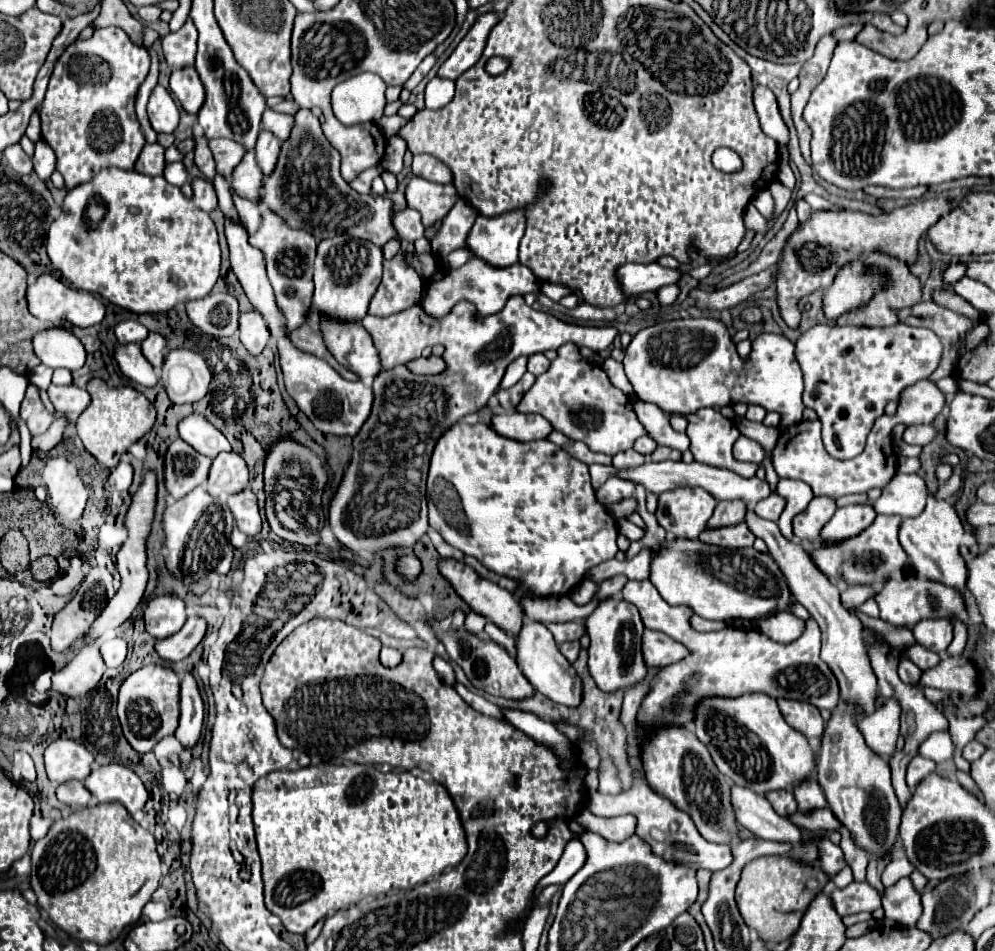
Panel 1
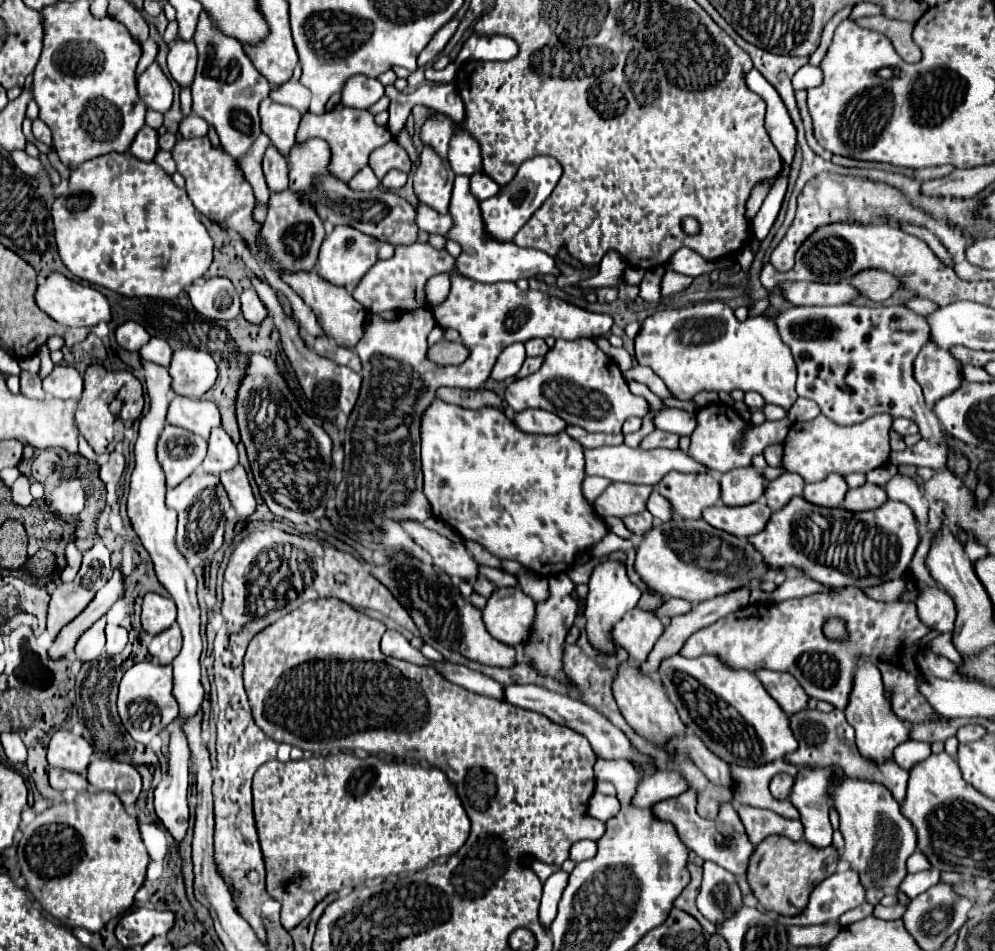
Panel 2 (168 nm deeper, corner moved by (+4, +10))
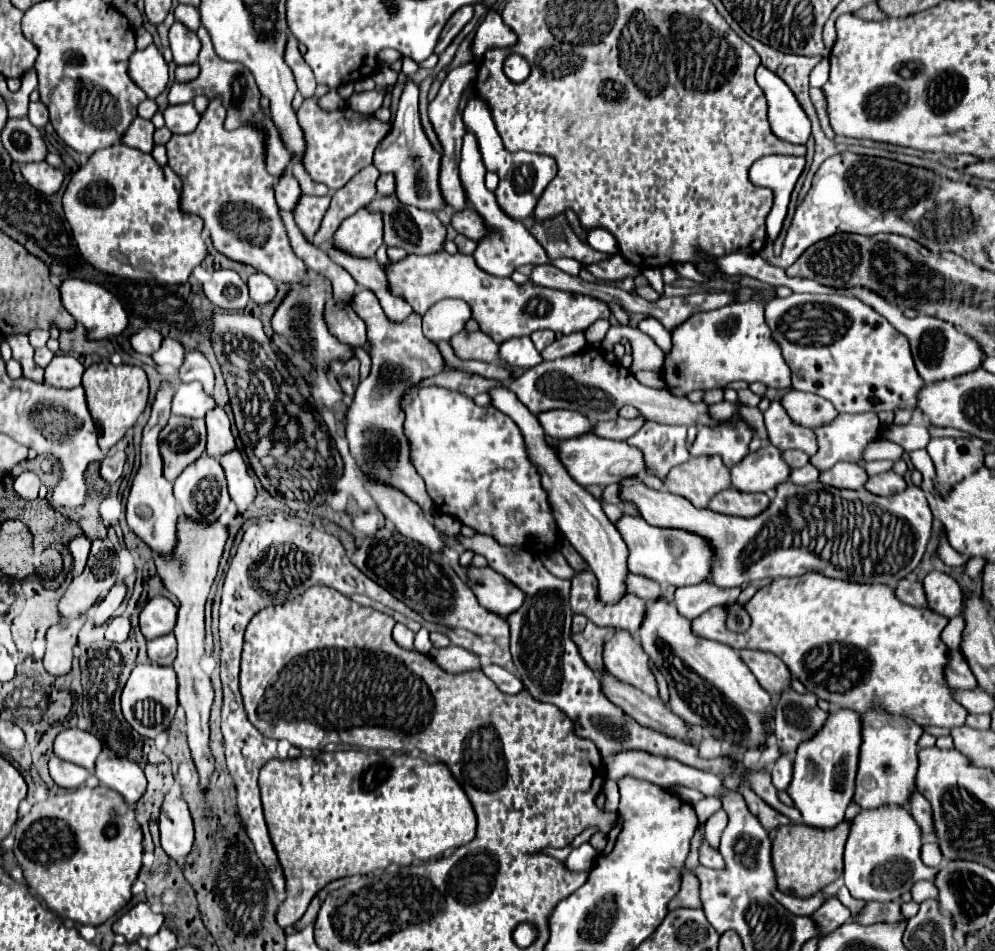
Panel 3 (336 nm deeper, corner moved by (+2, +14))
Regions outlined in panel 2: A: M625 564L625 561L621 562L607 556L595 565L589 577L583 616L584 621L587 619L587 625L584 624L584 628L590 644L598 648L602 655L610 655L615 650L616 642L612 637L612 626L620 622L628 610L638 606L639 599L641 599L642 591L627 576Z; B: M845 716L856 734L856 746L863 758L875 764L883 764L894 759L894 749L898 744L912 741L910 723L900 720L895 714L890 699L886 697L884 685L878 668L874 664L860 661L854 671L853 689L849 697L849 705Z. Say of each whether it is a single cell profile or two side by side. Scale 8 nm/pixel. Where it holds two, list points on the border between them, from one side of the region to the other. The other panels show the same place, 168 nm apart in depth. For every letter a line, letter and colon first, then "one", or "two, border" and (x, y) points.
A: one
B: one

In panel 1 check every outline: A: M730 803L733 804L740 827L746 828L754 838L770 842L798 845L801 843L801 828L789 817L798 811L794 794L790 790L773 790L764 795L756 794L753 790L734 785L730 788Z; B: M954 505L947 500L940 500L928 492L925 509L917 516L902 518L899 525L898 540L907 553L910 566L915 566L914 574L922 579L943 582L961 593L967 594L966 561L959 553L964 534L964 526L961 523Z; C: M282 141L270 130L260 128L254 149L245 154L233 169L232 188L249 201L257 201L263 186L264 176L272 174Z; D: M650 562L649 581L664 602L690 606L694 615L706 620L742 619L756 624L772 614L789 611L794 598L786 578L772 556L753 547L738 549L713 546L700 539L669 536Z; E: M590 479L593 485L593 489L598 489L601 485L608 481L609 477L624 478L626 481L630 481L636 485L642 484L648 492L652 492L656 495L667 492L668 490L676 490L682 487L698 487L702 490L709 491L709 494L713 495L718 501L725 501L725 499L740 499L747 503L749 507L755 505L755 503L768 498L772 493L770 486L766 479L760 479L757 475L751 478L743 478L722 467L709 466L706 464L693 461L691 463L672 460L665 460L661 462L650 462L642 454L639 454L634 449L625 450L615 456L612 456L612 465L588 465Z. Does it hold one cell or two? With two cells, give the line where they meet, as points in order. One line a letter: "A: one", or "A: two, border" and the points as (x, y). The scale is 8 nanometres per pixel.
A: two, border (764, 794), (764, 798), (768, 803), (778, 813), (788, 818)
B: one
C: two, border (254, 149), (256, 164), (264, 175)
D: one
E: two, border (647, 461), (641, 465), (625, 469), (611, 465)

